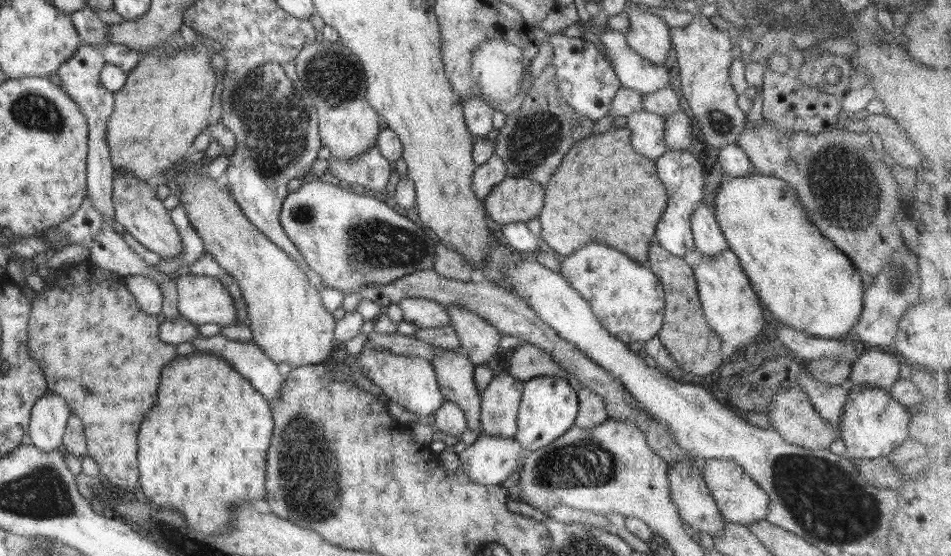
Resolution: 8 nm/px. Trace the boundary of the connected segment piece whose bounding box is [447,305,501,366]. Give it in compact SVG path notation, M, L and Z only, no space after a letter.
M456 305L447 309L447 313L449 313L449 326L454 328L458 337L459 349L475 366L484 366L495 357L499 350L497 342L501 334L493 325L479 318L477 314Z

